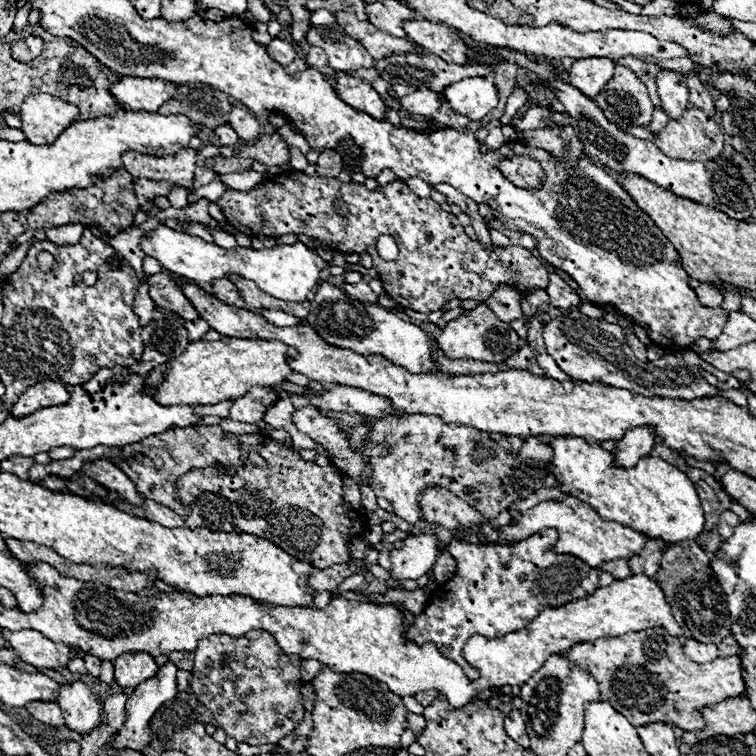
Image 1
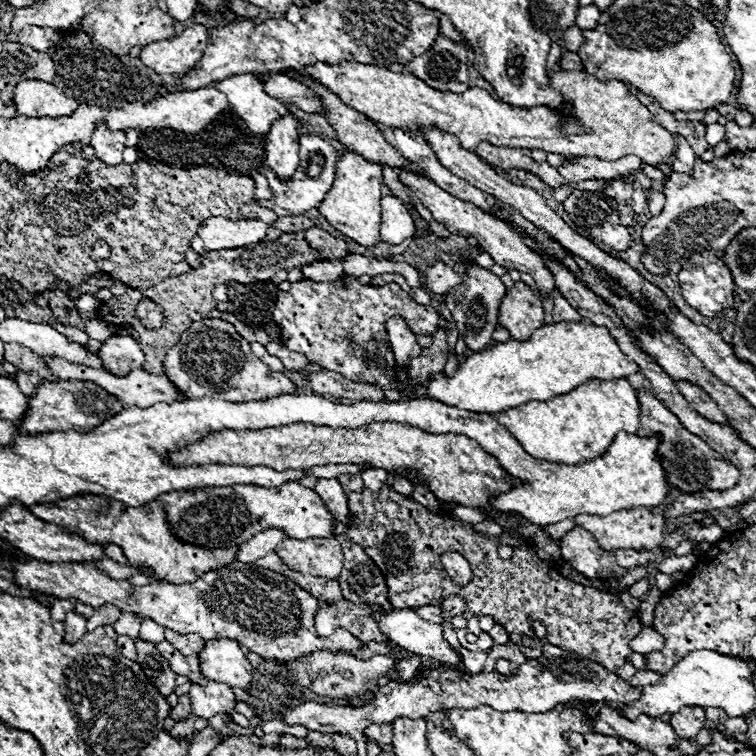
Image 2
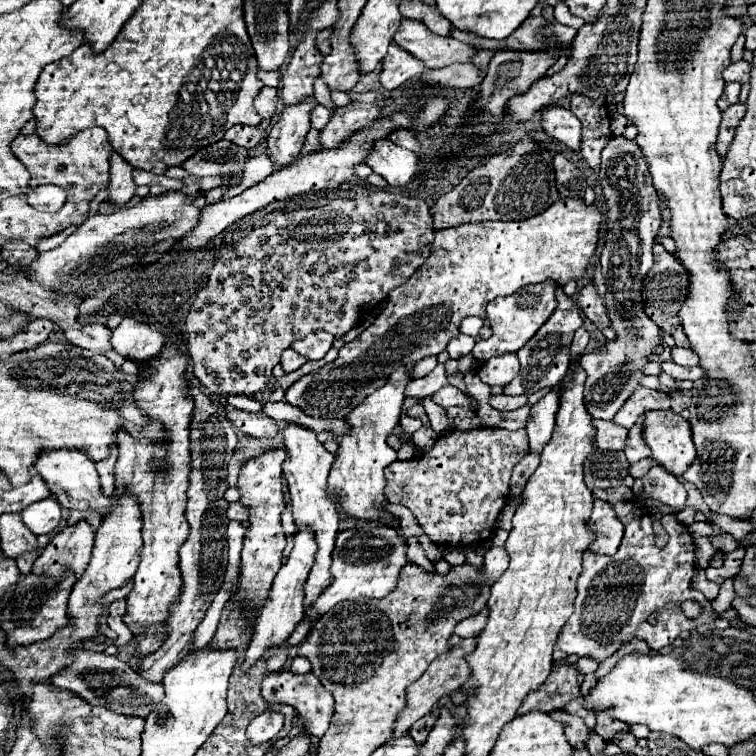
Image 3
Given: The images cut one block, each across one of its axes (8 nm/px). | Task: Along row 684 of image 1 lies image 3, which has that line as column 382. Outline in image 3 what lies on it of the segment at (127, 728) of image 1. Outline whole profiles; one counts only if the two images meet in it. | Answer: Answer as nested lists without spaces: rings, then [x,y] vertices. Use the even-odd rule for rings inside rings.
[[[382,138],[374,142],[372,152],[364,158],[364,164],[380,174],[390,186],[404,186],[416,176],[418,156],[396,146],[388,138]]]

